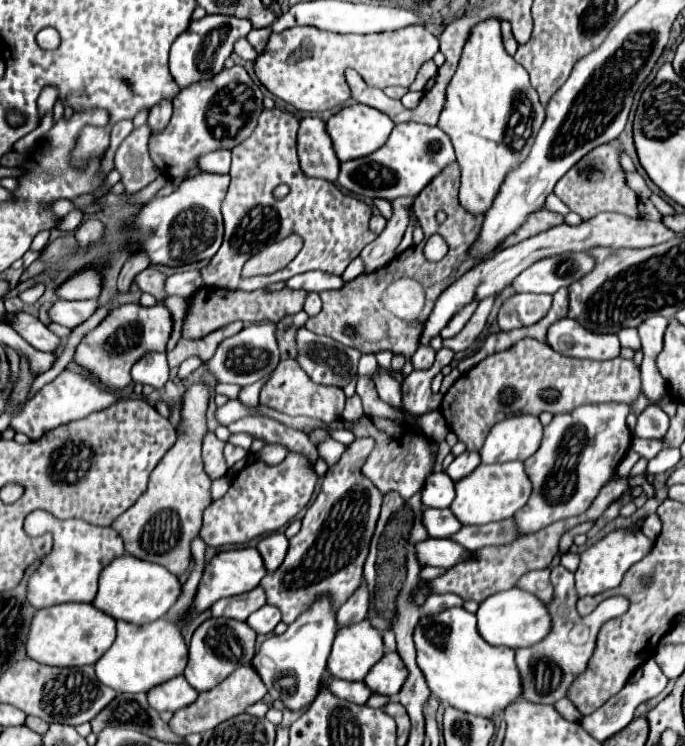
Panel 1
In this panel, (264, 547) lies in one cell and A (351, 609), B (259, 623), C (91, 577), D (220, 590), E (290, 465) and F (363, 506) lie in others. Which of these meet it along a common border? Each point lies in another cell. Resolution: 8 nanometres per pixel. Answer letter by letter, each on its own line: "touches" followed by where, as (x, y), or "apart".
A: apart
B: apart
C: apart
D: touches (261, 558)
E: touches (271, 532)
F: touches (283, 559)

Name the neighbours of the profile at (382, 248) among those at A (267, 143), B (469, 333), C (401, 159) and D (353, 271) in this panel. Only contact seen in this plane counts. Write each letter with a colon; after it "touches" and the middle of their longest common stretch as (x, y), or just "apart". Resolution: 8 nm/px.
A: touches (366, 245)
B: apart
C: touches (403, 196)
D: touches (362, 261)

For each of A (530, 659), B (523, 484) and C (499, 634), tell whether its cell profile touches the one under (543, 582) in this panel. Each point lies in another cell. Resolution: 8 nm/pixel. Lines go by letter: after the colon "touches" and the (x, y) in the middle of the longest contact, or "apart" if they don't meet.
A: touches (552, 594)
B: apart
C: touches (530, 593)

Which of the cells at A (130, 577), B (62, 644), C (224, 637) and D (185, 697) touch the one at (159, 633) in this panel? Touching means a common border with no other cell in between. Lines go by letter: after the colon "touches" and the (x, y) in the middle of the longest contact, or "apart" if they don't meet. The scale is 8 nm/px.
A: touches (139, 624)
B: touches (111, 644)
C: touches (187, 660)
D: touches (163, 682)

